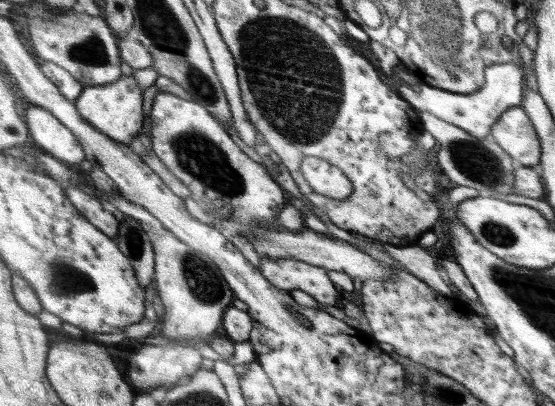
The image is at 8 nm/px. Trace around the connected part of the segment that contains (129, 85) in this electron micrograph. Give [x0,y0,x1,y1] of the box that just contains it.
[74,75,143,146]

